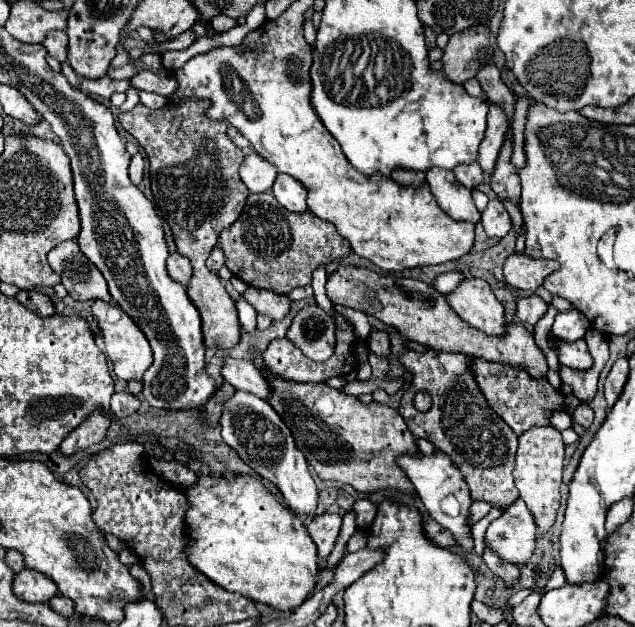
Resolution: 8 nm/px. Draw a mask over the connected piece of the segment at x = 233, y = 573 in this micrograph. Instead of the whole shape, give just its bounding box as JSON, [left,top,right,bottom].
[184,474,320,610]

